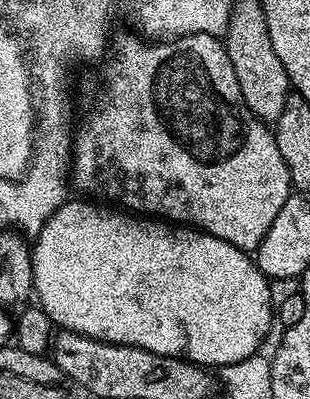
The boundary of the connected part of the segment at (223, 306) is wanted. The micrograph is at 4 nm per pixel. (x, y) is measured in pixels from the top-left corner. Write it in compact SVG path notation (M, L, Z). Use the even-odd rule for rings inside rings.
M69 198L59 205L49 215L41 231L36 233L31 244L35 300L58 329L78 332L108 344L130 344L160 356L175 356L189 361L190 364L208 366L210 369L214 368L213 370L227 364L243 362L247 358L258 355L260 348L257 347L264 342L269 327L275 324L275 307L269 293L270 281L257 269L254 257L250 253L239 250L231 246L231 242L223 242L223 238L215 238L210 232L203 232L196 226L178 226L176 223L166 222L161 218L142 218L140 215L130 214L125 210L108 212L107 209L97 205L100 203L90 202L85 198L77 199L81 200Z

